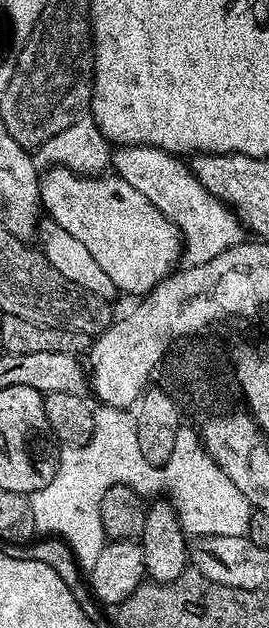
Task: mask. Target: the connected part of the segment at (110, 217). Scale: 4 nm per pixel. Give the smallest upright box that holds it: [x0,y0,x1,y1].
[39,167,181,298]

